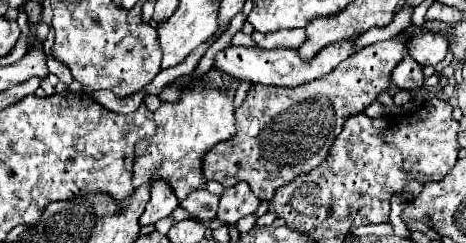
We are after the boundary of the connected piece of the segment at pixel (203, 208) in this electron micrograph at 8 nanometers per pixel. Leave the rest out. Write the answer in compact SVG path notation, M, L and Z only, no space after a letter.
M195 190L185 198L185 202L181 202L181 208L185 208L193 218L209 222L217 216L217 196L209 190Z

